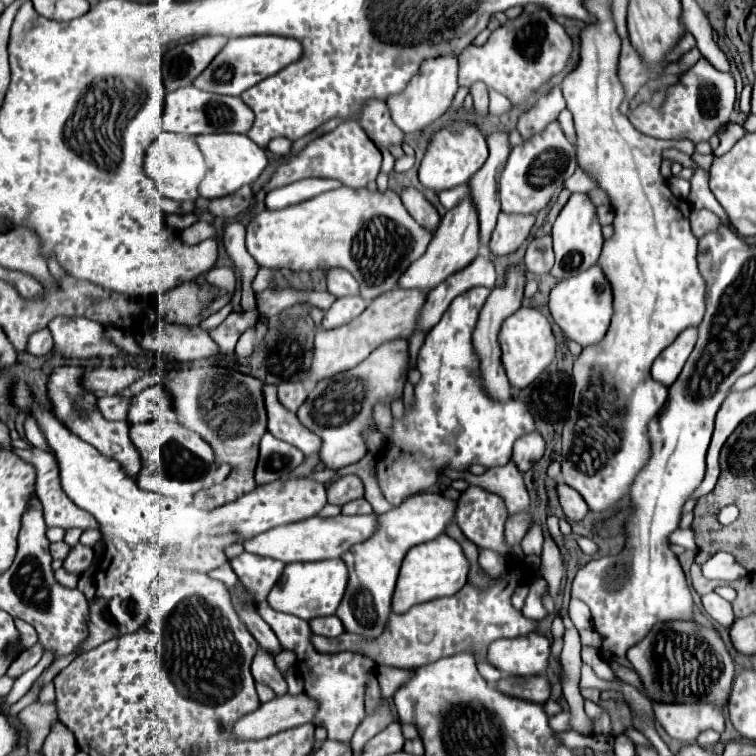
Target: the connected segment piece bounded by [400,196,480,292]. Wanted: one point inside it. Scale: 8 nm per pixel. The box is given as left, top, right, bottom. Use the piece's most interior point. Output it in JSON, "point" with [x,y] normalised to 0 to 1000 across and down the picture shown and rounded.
{"point":[602,323]}

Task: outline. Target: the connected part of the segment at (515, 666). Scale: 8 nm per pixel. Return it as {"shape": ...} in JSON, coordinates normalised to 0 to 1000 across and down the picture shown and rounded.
{"shape":[[[704,836],[685,844],[653,847],[643,860],[643,873],[672,894],[717,892],[725,881],[728,847]]]}

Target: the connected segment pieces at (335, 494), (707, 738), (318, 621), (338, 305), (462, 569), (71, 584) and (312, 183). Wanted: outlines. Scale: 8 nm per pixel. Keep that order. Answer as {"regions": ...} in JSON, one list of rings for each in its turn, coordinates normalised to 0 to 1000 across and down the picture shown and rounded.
{"regions":[[[[450,630],[434,643],[434,667],[455,669],[463,661],[481,656],[481,640],[474,630]]],[[[931,966],[931,968],[926,968],[921,981],[926,987],[947,987],[952,981],[952,971],[947,966]]],[[[434,815],[434,817],[415,817],[410,825],[413,839],[423,839],[423,841],[450,841],[455,836],[455,828],[450,823],[450,817],[444,815]]],[[[452,392],[452,394],[444,394],[444,399],[429,415],[426,434],[429,437],[439,437],[439,434],[447,434],[447,431],[455,431],[466,421],[471,421],[474,415],[479,415],[481,407],[484,407],[484,399],[476,392]]],[[[582,706],[574,714],[545,722],[534,735],[534,743],[526,759],[524,780],[519,788],[519,810],[534,812],[550,799],[561,799],[587,788],[601,788],[616,772],[619,754],[622,754],[622,746],[611,730],[611,722],[593,706]]],[[[87,751],[74,754],[74,767],[77,767],[82,775],[90,775],[90,778],[101,778],[101,772],[103,772],[103,762],[95,759],[95,757],[90,757]]],[[[405,235],[373,249],[365,249],[360,254],[352,257],[352,275],[354,278],[370,278],[378,275],[384,270],[394,270],[399,265],[410,265],[426,254],[434,251],[444,251],[447,246],[452,246],[444,238],[426,238],[426,235]]]]}

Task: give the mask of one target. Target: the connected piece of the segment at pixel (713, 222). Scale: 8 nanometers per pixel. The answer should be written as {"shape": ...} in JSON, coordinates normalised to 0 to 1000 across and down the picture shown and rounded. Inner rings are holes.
{"shape":[[[915,278],[913,294],[915,294],[915,307],[921,310],[921,315],[929,315],[931,310],[955,299],[952,288],[947,283],[942,283],[939,278]]]}

